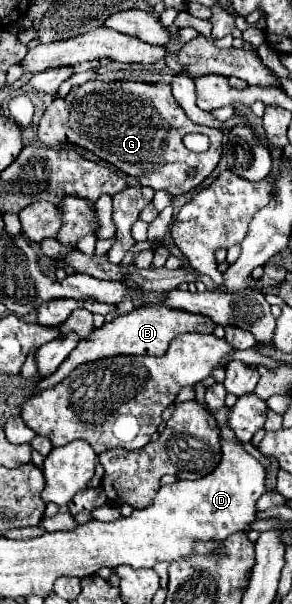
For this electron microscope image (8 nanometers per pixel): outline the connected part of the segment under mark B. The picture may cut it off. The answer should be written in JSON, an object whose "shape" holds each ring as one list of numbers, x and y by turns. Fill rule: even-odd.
{"shape":[[140,306,134,308,130,314,118,316,112,322,106,322,102,328,94,330,88,338,84,338,72,352,70,356,62,362,62,366,50,374,48,378,44,378,38,384,38,390,46,390,50,386,56,386,58,382,62,382,76,366,84,364,84,362,92,362,98,358,108,358,108,356,116,356,116,354,146,354,146,356,162,356,168,350,168,344,186,332,200,332,200,334,212,334,216,328,214,322,210,322,210,318,202,316,202,314,190,314,186,310,170,310,168,306]]}

